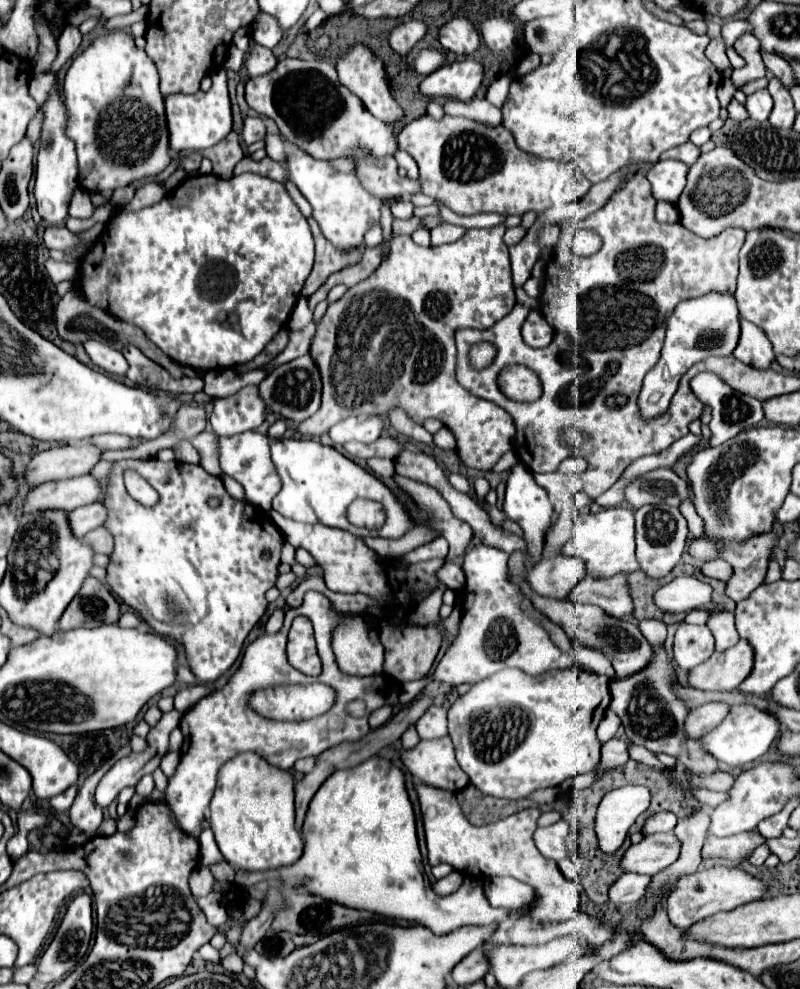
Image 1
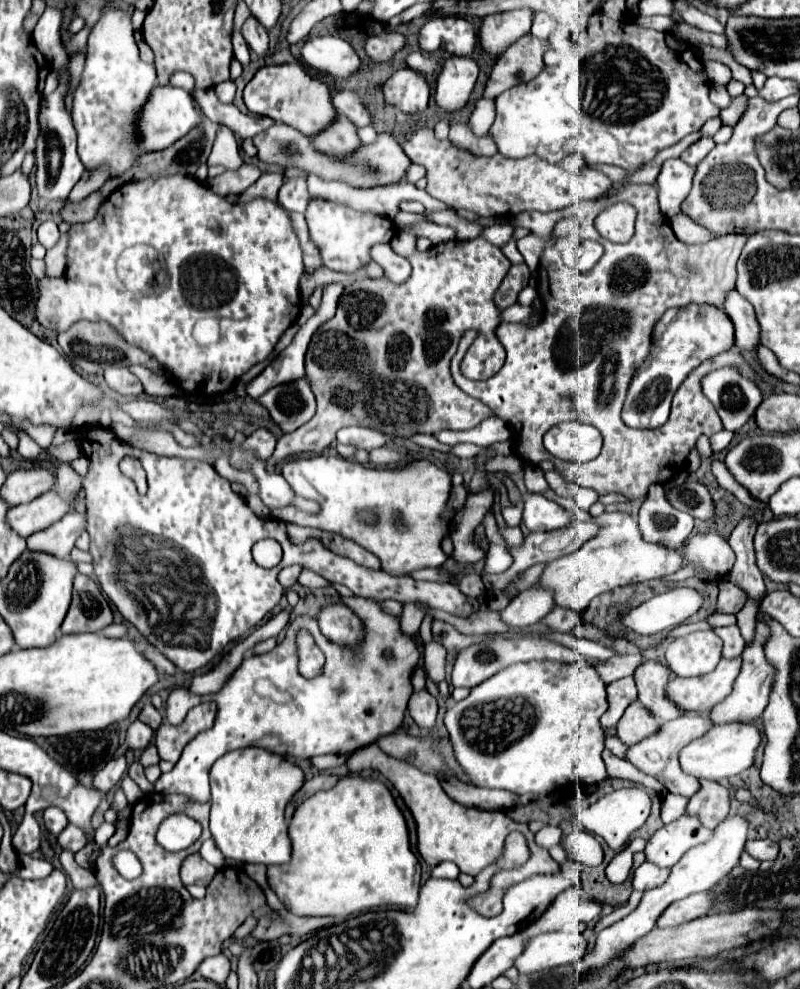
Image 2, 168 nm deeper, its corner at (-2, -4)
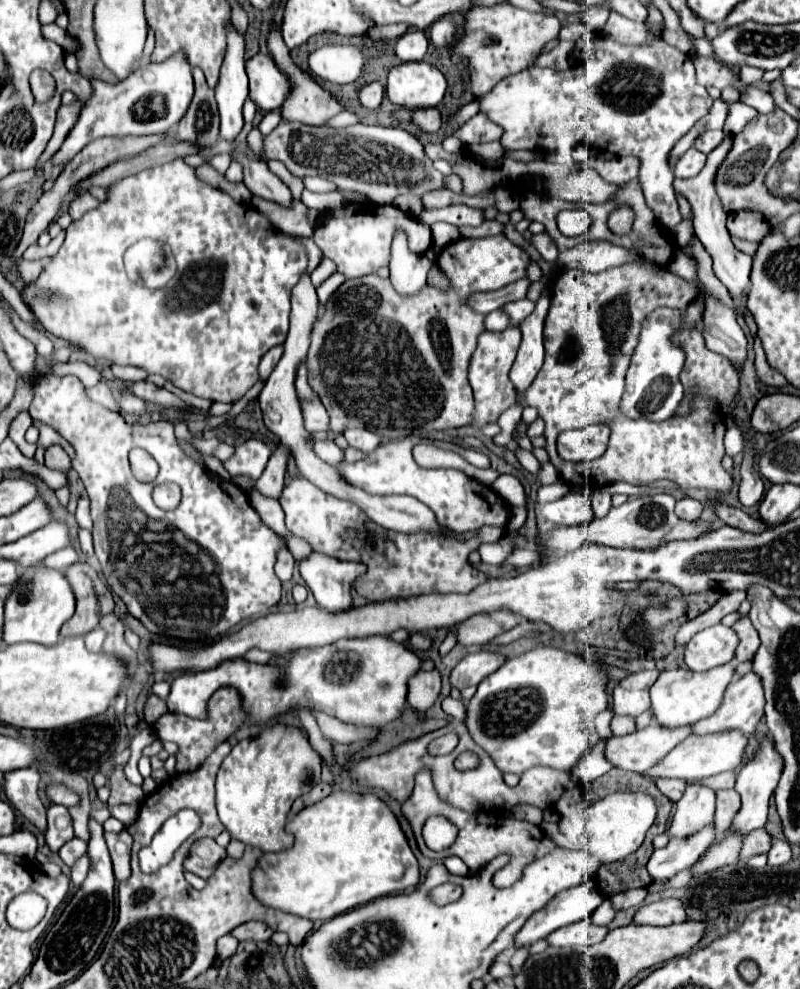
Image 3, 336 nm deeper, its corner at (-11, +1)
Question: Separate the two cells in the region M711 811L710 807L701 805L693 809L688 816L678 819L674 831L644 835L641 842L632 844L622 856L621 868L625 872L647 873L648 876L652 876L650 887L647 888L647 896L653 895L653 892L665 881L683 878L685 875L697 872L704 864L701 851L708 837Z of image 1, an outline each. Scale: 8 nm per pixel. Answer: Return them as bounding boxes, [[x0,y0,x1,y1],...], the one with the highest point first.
[[647,805,711,896],[621,831,681,876]]

